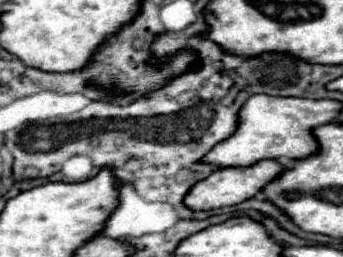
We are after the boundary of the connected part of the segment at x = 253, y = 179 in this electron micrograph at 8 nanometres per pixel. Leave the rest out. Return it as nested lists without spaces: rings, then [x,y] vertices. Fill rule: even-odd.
[[[261,160],[255,166],[247,166],[247,168],[217,168],[211,176],[207,176],[205,180],[197,182],[191,188],[191,192],[185,198],[185,204],[191,210],[211,210],[211,208],[221,208],[221,206],[241,204],[253,198],[255,194],[259,194],[261,188],[265,188],[265,184],[273,180],[273,176],[281,176],[281,172],[285,172],[285,166],[277,160]]]

